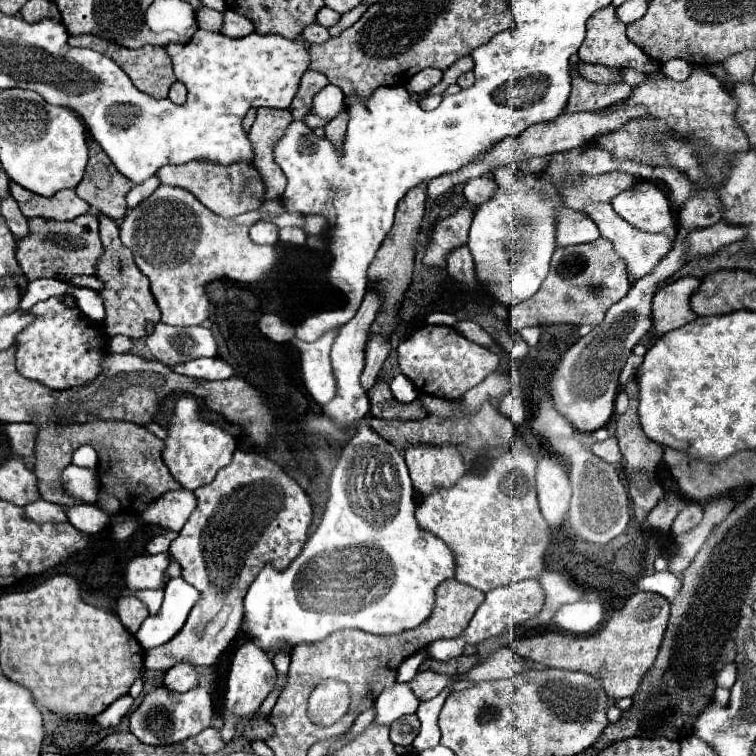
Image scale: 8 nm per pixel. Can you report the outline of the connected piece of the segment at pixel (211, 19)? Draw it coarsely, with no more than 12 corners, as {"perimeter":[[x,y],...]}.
{"perimeter":[[209,7],[197,11],[199,29],[219,31],[223,13]]}

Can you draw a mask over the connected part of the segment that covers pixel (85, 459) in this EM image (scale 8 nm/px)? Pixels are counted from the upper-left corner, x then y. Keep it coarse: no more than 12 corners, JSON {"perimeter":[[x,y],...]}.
{"perimeter":[[89,445],[79,447],[73,455],[77,467],[97,469],[97,453]]}

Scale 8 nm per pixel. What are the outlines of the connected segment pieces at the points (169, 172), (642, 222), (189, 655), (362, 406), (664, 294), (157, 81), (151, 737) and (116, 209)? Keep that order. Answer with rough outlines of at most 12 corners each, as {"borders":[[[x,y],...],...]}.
{"borders":[[[249,163],[165,165],[161,183],[191,191],[221,217],[261,207],[265,181]],[[639,179],[611,205],[641,231],[677,233],[671,201]],[[235,451],[169,557],[201,599],[145,669],[215,665],[265,563],[313,509],[277,463]],[[369,287],[331,347],[337,397],[323,411],[339,427],[369,413],[359,383],[365,339],[381,309]],[[681,277],[653,297],[655,335],[691,323],[699,277]],[[71,35],[113,59],[139,91],[167,99],[177,81],[169,55],[155,45],[125,47],[93,35]],[[159,685],[129,719],[147,745],[173,745],[207,729],[205,687]],[[103,151],[89,157],[75,187],[111,219],[127,213],[125,179]]]}

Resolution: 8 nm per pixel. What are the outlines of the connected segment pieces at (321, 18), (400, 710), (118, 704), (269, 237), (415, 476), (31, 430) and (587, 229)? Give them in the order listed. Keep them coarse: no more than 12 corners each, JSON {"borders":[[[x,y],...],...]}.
{"borders":[[[323,7],[317,15],[317,23],[323,27],[333,27],[339,13]],[[395,683],[375,701],[375,723],[391,725],[415,713],[417,697]],[[123,695],[95,723],[115,729],[133,707],[131,695]],[[257,221],[249,235],[255,243],[275,245],[279,229],[269,221]],[[411,445],[405,461],[423,497],[465,473],[453,445]],[[9,423],[13,453],[31,457],[39,427]],[[559,209],[557,245],[599,239],[599,227],[585,213]]]}

